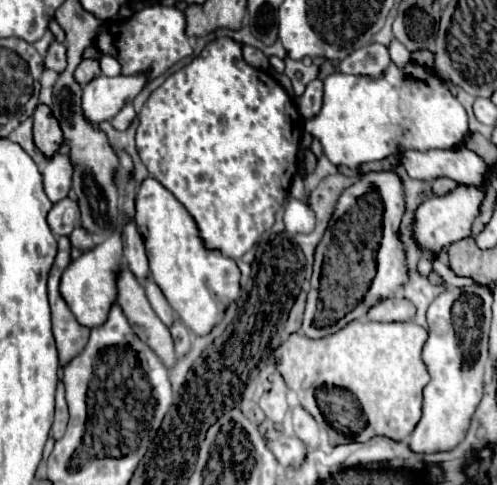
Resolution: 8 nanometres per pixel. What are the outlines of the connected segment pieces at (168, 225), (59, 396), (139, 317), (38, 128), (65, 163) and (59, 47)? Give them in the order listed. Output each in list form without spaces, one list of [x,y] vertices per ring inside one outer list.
[[[147,177],[135,197],[135,223],[143,235],[149,267],[179,319],[197,335],[207,335],[217,325],[225,309],[239,295],[239,267],[219,251],[209,251],[197,235],[197,225],[185,207],[153,177]]]
[[[59,381],[57,383],[56,395],[55,395],[55,421],[53,421],[53,437],[55,439],[61,439],[63,433],[65,433],[65,427],[67,427],[67,405],[65,405],[65,393],[63,393],[63,383]]]
[[[125,265],[117,273],[117,303],[129,319],[135,335],[159,355],[165,367],[173,367],[175,351],[171,333],[167,325],[157,319],[157,313],[153,311],[139,279]]]
[[[37,105],[33,113],[33,141],[47,157],[51,157],[63,143],[61,127],[47,105]]]
[[[55,153],[47,161],[41,175],[43,175],[45,195],[49,197],[51,203],[57,203],[67,197],[67,193],[71,189],[71,179],[69,179],[71,173],[73,173],[73,167],[69,167],[69,159],[65,159],[65,155]]]
[[[53,41],[51,45],[49,45],[49,51],[47,51],[47,55],[45,55],[45,67],[49,67],[49,69],[55,69],[57,73],[61,73],[63,69],[65,69],[65,65],[67,65],[67,59],[65,59],[65,45],[63,43],[59,43],[59,41]]]

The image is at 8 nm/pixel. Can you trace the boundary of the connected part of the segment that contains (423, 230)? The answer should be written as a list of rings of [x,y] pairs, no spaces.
[[[459,185],[457,189],[453,189],[451,193],[443,195],[443,197],[431,197],[427,201],[423,201],[417,211],[415,211],[415,219],[413,219],[413,239],[417,243],[417,247],[423,253],[433,253],[433,269],[443,277],[446,285],[453,287],[465,287],[471,285],[471,279],[456,276],[447,265],[441,265],[439,261],[439,251],[449,247],[453,241],[459,241],[463,237],[471,235],[471,223],[477,217],[481,205],[481,187],[475,185]]]

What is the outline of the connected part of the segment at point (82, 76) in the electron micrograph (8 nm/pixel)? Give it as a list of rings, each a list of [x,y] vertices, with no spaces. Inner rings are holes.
[[[83,59],[75,71],[75,79],[81,83],[81,85],[87,85],[91,79],[99,77],[101,75],[101,67],[99,67],[99,61],[97,59]]]

